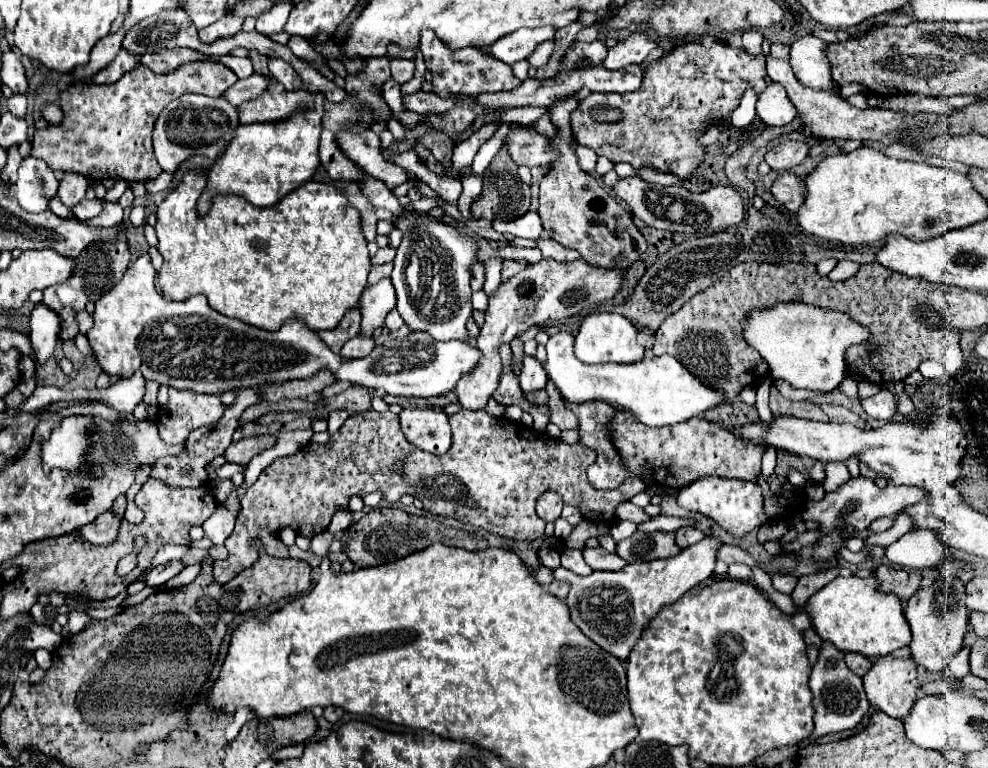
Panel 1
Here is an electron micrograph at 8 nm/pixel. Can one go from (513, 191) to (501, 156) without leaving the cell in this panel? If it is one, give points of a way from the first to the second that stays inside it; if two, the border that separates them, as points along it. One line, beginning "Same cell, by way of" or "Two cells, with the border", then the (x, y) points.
Same cell, by way of (505, 175)

